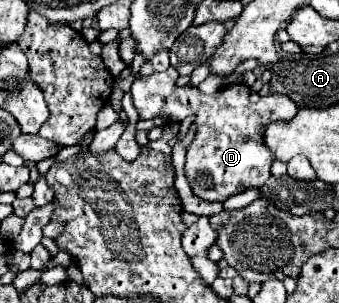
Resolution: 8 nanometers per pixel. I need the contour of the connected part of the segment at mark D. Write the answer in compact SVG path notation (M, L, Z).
M168 67L162 73L136 79L132 83L132 99L140 119L166 117L166 123L180 123L194 115L196 135L186 151L186 175L194 195L206 201L226 201L250 187L262 187L270 177L270 163L274 155L262 143L262 125L276 119L292 119L296 103L288 95L268 95L250 103L250 87L242 83L226 85L212 95L202 93L194 85L178 87L178 71Z

